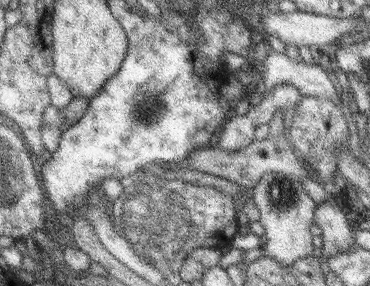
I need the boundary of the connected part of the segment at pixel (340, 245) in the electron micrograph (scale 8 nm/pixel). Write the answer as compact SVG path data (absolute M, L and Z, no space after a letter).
M324 201L316 204L312 222L321 230L322 258L335 256L354 244L349 222L335 202Z

